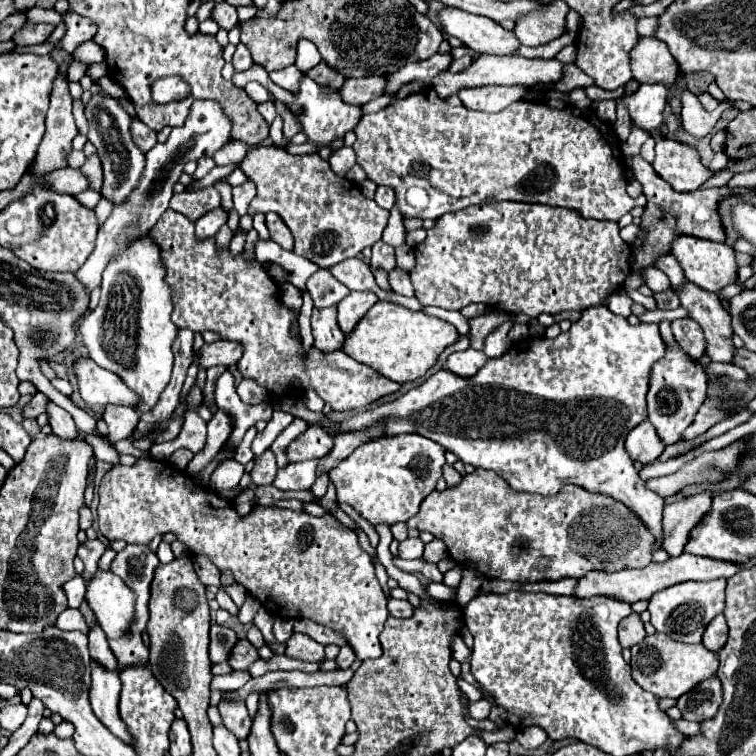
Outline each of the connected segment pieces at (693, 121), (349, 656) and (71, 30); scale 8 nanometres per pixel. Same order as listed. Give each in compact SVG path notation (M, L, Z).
M685 91L685 93L683 93L681 105L683 105L683 109L681 109L683 127L685 127L691 135L695 135L695 137L707 135L707 133L715 127L717 119L721 117L721 111L727 107L725 103L721 103L715 111L705 111L705 109L701 107L701 103L697 101L697 97L695 97L691 91Z
M343 645L335 661L337 661L337 665L339 665L339 669L347 669L347 667L349 667L349 665L351 665L351 663L355 661L355 653L351 651L351 647L347 647L347 645Z
M67 11L67 13L61 15L61 21L65 23L67 33L63 35L63 39L59 43L69 53L73 53L79 43L89 41L95 35L95 25L87 17L83 17L83 15L77 15L73 11Z

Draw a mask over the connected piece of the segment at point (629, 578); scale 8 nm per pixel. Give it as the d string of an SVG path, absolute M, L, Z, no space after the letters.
M681 553L679 557L671 557L665 563L651 563L643 569L625 569L617 573L605 573L605 571L589 571L579 579L579 585L575 589L575 597L591 597L591 595L615 595L627 603L635 603L639 599L649 599L653 593L663 591L671 585L683 583L683 581L709 581L709 579L729 579L735 573L743 569L741 563L711 559L711 557L697 557L689 553Z

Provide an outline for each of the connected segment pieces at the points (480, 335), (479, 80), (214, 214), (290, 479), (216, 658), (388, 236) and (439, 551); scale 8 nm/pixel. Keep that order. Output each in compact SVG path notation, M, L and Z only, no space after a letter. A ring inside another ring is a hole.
M491 311L491 313L485 313L485 315L479 315L479 317L473 317L469 319L469 341L471 341L471 347L473 349L481 349L483 347L483 341L485 337L495 329L499 327L503 321L507 321L509 315L503 313L503 311Z
M479 55L473 65L469 69L465 69L459 75L451 75L451 73L443 73L437 75L431 81L431 87L445 99L451 95L457 95L459 89L463 87L483 87L483 85L527 85L531 87L533 83L555 83L559 81L563 71L563 65L557 59L525 59L525 57L497 57L497 55Z
M217 207L217 209L209 211L207 215L203 215L195 223L195 233L197 233L199 239L205 239L205 237L215 235L225 223L227 223L227 211L223 207Z
M321 459L289 463L285 469L279 469L279 475L273 485L283 491L309 491L317 479L319 461Z
M213 623L211 625L211 643L209 643L211 663L227 663L237 641L239 641L239 637L233 629Z
M393 207L391 209L391 219L389 219L389 225L385 227L385 233L383 233L383 241L393 245L393 247L399 247L405 243L405 227L403 227L403 217L399 215L399 211Z
M437 540L431 541L428 544L425 544L423 558L430 563L438 563L441 559L444 559L448 556L447 547L443 541Z

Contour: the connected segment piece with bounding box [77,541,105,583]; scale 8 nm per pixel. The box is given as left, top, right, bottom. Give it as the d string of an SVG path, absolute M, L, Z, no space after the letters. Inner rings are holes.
M85 541L85 543L81 543L79 545L79 549L77 549L77 557L85 563L85 571L83 571L83 579L85 579L85 583L95 575L95 571L97 571L97 561L99 561L99 557L103 555L103 551L105 551L105 545L101 543L101 541Z

